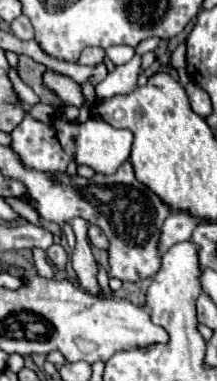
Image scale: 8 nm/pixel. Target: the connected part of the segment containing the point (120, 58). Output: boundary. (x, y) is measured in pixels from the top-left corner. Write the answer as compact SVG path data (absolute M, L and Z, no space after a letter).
M114 45L110 49L106 49L106 55L114 61L114 65L124 65L132 59L134 55L134 49L128 47L128 45Z

